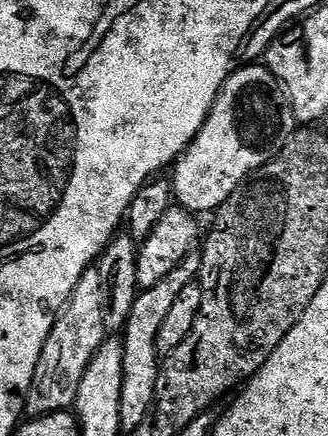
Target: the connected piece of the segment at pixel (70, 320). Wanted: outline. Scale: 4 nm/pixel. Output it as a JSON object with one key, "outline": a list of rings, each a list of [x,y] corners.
{"outline":[[[100,253],[94,263],[91,264],[80,276],[76,288],[72,292],[71,298],[65,304],[61,311],[52,334],[48,336],[43,346],[43,353],[40,356],[40,367],[38,382],[38,396],[28,406],[26,410],[31,417],[48,415],[52,412],[67,411],[71,409],[75,403],[78,394],[78,384],[82,376],[92,361],[99,355],[98,350],[104,342],[104,332],[98,326],[89,326],[89,324],[106,324],[109,321],[108,308],[111,306],[112,280],[108,278],[110,272],[100,272],[100,264],[104,262],[104,255]]]}

